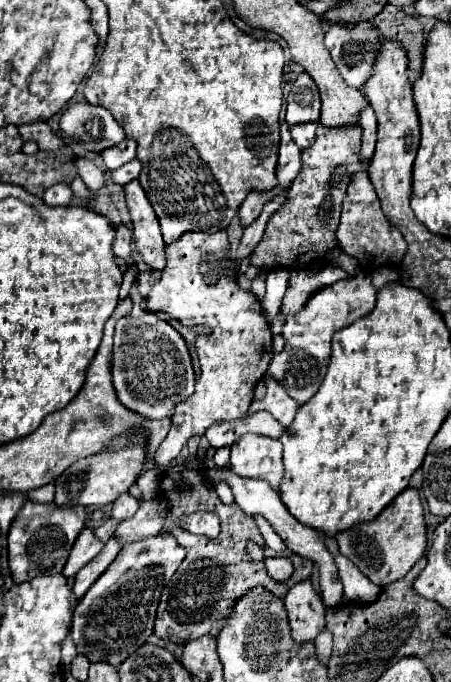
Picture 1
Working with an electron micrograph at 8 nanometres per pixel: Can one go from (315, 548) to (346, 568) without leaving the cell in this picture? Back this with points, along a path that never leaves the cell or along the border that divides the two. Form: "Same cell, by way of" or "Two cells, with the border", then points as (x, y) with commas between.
Two cells, with the border (319, 532), (320, 537), (324, 538), (328, 549), (334, 556), (338, 573), (343, 583), (343, 596)

